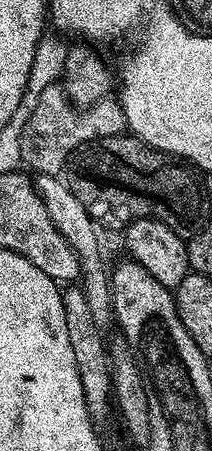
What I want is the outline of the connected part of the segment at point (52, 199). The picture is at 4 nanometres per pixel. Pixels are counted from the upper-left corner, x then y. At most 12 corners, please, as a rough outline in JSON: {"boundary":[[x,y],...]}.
{"boundary":[[65,180],[34,186],[57,231],[78,254],[80,283],[98,328],[112,323],[98,227]]}

